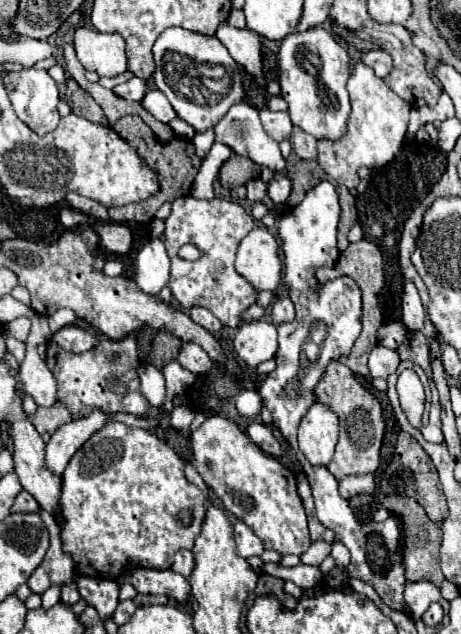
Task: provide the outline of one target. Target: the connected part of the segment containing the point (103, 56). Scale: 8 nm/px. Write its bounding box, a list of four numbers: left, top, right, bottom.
[74,28,128,76]

